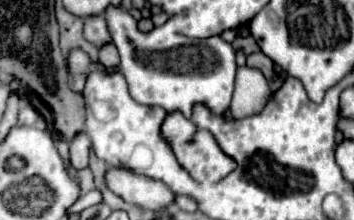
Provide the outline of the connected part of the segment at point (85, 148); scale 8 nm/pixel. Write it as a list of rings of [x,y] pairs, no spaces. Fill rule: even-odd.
[[[82,132],[70,142],[70,160],[76,170],[82,170],[88,166],[88,152],[90,152],[90,140]]]

